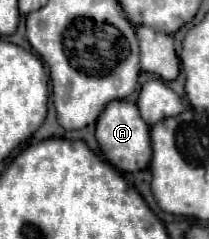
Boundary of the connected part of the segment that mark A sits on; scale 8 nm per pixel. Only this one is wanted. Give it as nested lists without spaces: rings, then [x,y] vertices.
[[[111,101],[103,115],[97,119],[97,143],[101,147],[103,157],[123,173],[135,173],[149,165],[151,161],[151,139],[149,125],[143,123],[139,109],[129,101]]]

